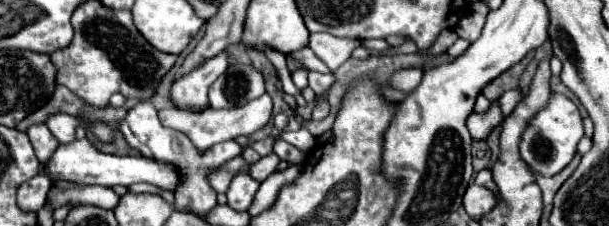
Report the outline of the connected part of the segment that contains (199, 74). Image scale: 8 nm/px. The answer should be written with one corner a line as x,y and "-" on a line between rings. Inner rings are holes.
221,51
219,55
207,59
203,65
179,77
171,87
171,97
179,109
187,107
207,107
207,89
209,85
227,69
229,53

